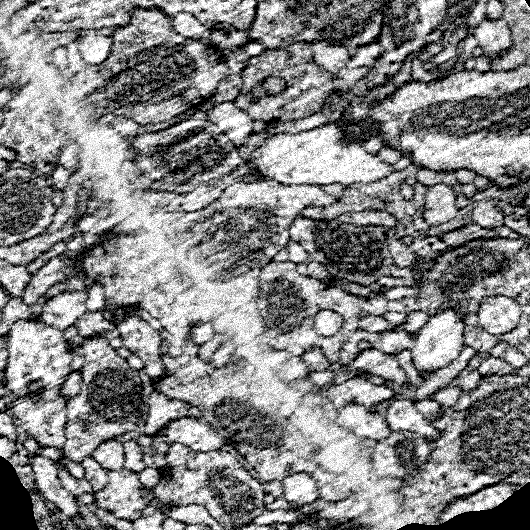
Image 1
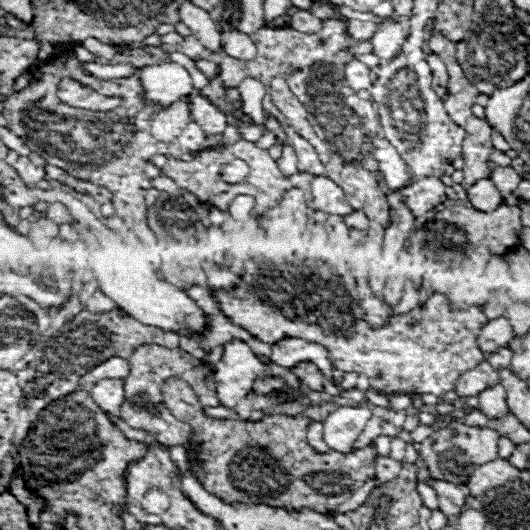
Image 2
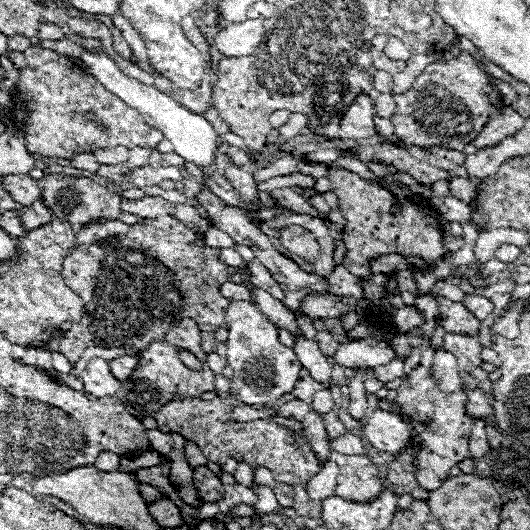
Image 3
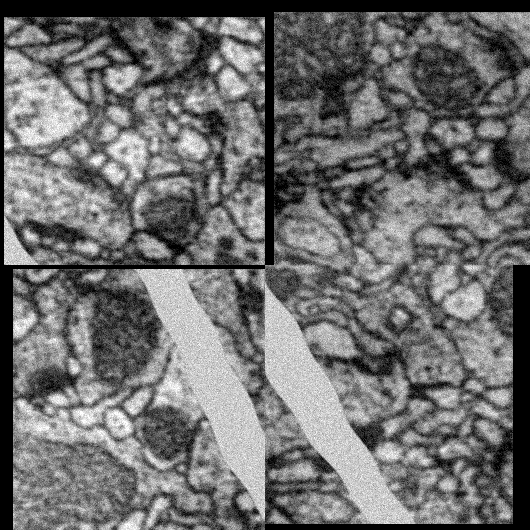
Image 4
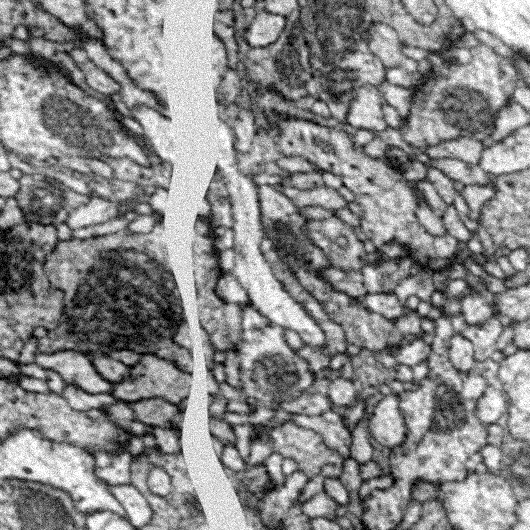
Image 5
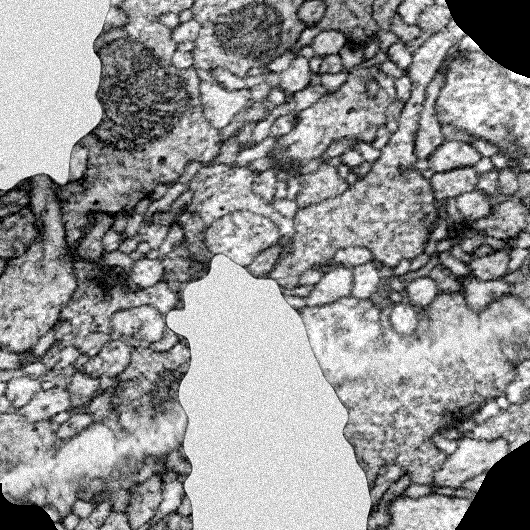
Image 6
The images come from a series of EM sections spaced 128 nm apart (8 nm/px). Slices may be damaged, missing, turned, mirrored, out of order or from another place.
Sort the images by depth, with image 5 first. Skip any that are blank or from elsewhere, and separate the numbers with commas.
5, 3, 4, 6, 2, 1

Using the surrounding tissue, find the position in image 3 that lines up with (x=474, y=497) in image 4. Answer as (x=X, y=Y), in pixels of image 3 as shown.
(x=215, y=238)

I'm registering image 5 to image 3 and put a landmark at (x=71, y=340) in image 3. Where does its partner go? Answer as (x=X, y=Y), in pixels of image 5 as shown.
(x=46, y=342)

